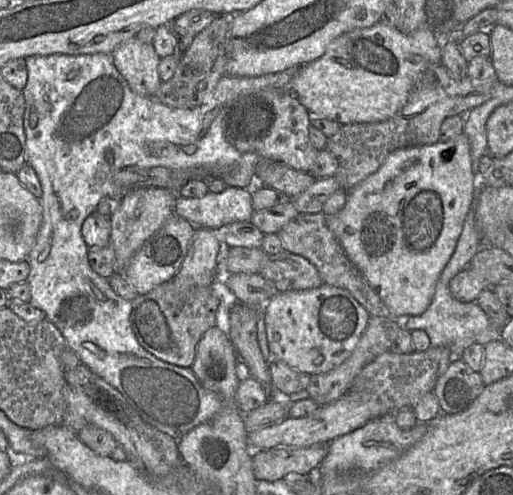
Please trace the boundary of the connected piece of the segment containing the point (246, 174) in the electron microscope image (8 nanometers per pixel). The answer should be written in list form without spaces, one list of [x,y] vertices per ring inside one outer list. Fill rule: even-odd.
[[[56,53],[28,56],[25,61],[28,78],[22,92],[25,99],[27,163],[35,170],[42,187],[42,197],[39,199],[42,222],[27,259],[30,264],[26,280],[31,292],[29,303],[43,311],[46,319],[58,328],[81,363],[115,387],[147,423],[179,440],[217,415],[222,407],[221,398],[205,388],[190,368],[164,362],[139,344],[131,325],[132,301],[120,297],[107,278],[91,269],[89,247],[83,240],[81,228],[102,199],[109,198],[119,203],[130,190],[117,187],[114,181],[114,174],[127,167],[208,170],[211,177],[227,185],[225,190],[221,193],[208,191],[199,198],[180,197],[179,190],[171,191],[177,195],[175,214],[195,227],[216,232],[222,232],[225,226],[233,222],[249,222],[254,212],[251,190],[256,185],[256,165],[261,158],[253,152],[240,152],[225,139],[220,129],[219,115],[239,96],[267,89],[290,89],[297,68],[261,76],[224,75],[206,102],[194,108],[173,108],[155,97],[143,97],[133,92],[115,67],[110,54]]]

